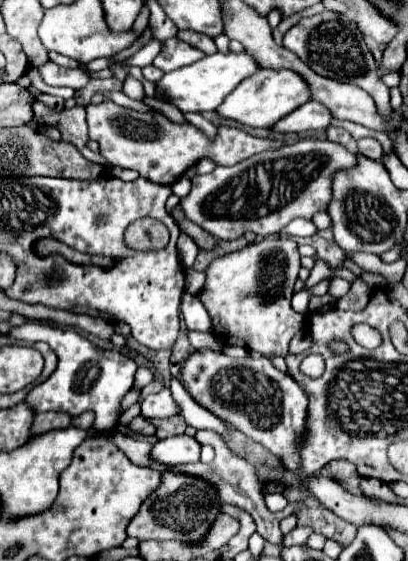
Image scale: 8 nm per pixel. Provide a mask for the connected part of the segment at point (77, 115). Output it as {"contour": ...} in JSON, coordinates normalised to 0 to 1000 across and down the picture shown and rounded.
{"contour":[[[81,180],[81,201],[115,209],[115,223],[140,226],[150,234],[154,251],[179,255],[208,283],[218,283],[228,291],[243,291],[243,294],[267,294],[243,273],[228,273],[228,269],[213,266],[218,241],[213,241],[213,219],[208,219],[208,194],[203,191],[189,187],[179,194],[154,194],[140,205],[120,205],[120,198],[100,184]]]}

